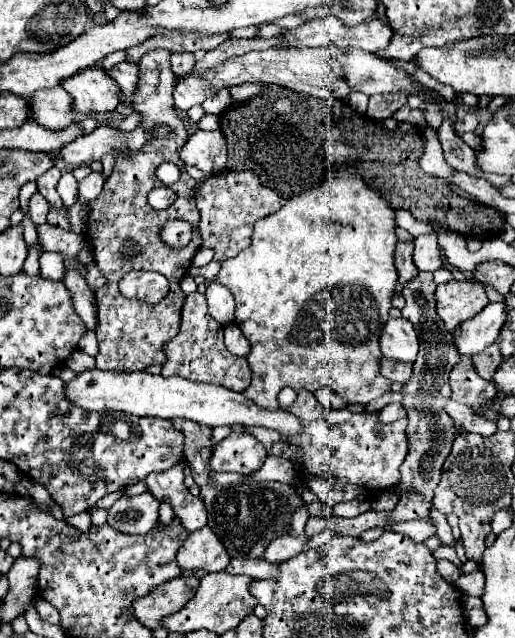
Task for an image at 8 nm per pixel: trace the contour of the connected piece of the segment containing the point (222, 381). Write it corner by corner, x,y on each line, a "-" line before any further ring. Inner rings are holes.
194,292
186,298
182,306
182,320
180,330
174,338
170,338
162,346
166,354
166,362
162,364
162,376
182,376
196,382
210,382
224,388
234,388
236,392
243,392
250,384
250,368
246,358
234,356
224,346
224,328
208,314
206,298
202,292

